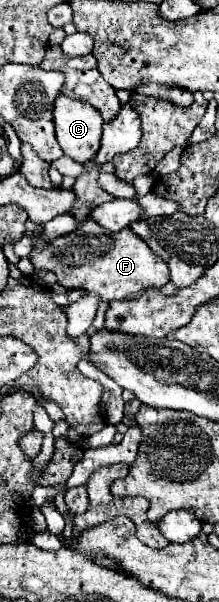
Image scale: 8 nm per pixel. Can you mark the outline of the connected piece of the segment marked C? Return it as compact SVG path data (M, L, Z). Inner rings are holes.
M60 96L54 106L54 124L56 138L66 156L78 164L94 160L100 150L102 124L100 112L94 106L76 102L68 96Z

